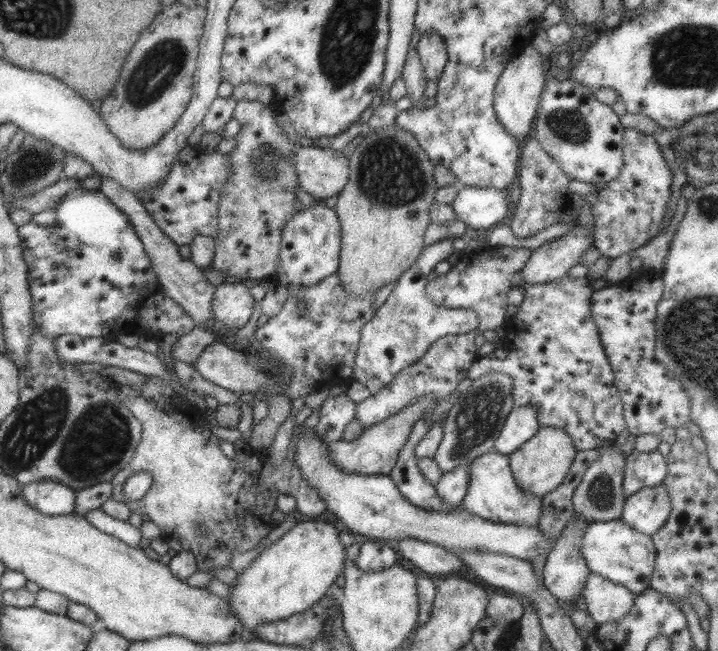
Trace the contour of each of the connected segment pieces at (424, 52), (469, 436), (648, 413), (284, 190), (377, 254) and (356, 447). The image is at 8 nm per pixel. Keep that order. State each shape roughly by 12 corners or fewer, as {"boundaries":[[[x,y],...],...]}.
{"boundaries":[[[420,34],[416,51],[426,79],[436,81],[447,62],[445,43]],[[507,374],[473,379],[432,458],[449,472],[494,449],[514,406]],[[660,270],[591,291],[631,434],[690,420],[653,360]],[[236,101],[212,264],[272,279],[299,144]],[[364,133],[335,212],[350,296],[396,281],[438,186],[415,136]],[[437,398],[411,403],[357,438],[324,442],[341,471],[387,475]]]}

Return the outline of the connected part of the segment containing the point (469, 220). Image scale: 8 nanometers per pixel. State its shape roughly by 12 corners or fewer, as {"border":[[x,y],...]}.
{"border":[[461,186],[458,221],[485,230],[505,216],[508,193]]}

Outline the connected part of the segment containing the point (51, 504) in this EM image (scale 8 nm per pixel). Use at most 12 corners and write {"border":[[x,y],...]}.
{"border":[[40,478],[21,486],[41,514],[71,514],[76,490]]}

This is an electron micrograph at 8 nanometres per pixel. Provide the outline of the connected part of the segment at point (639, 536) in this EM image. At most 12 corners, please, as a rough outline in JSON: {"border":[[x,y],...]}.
{"border":[[593,521],[579,552],[590,573],[635,596],[649,587],[649,535]]}

